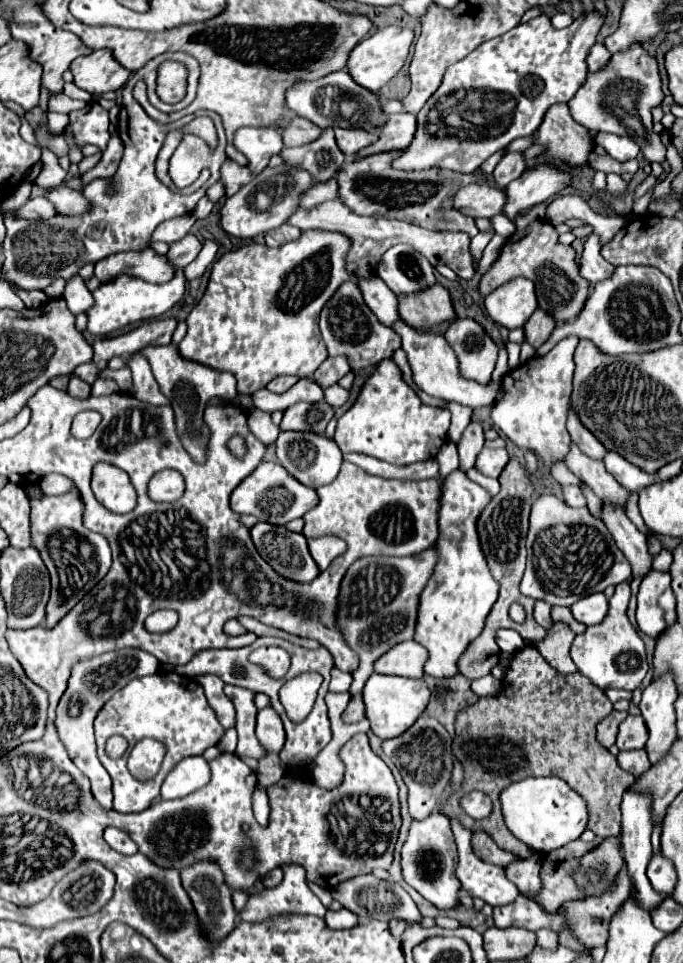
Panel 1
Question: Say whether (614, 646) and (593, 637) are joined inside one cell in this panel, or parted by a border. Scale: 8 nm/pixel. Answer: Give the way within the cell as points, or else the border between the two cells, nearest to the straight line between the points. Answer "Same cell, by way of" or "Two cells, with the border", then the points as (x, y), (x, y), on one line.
Same cell, by way of (603, 643)

